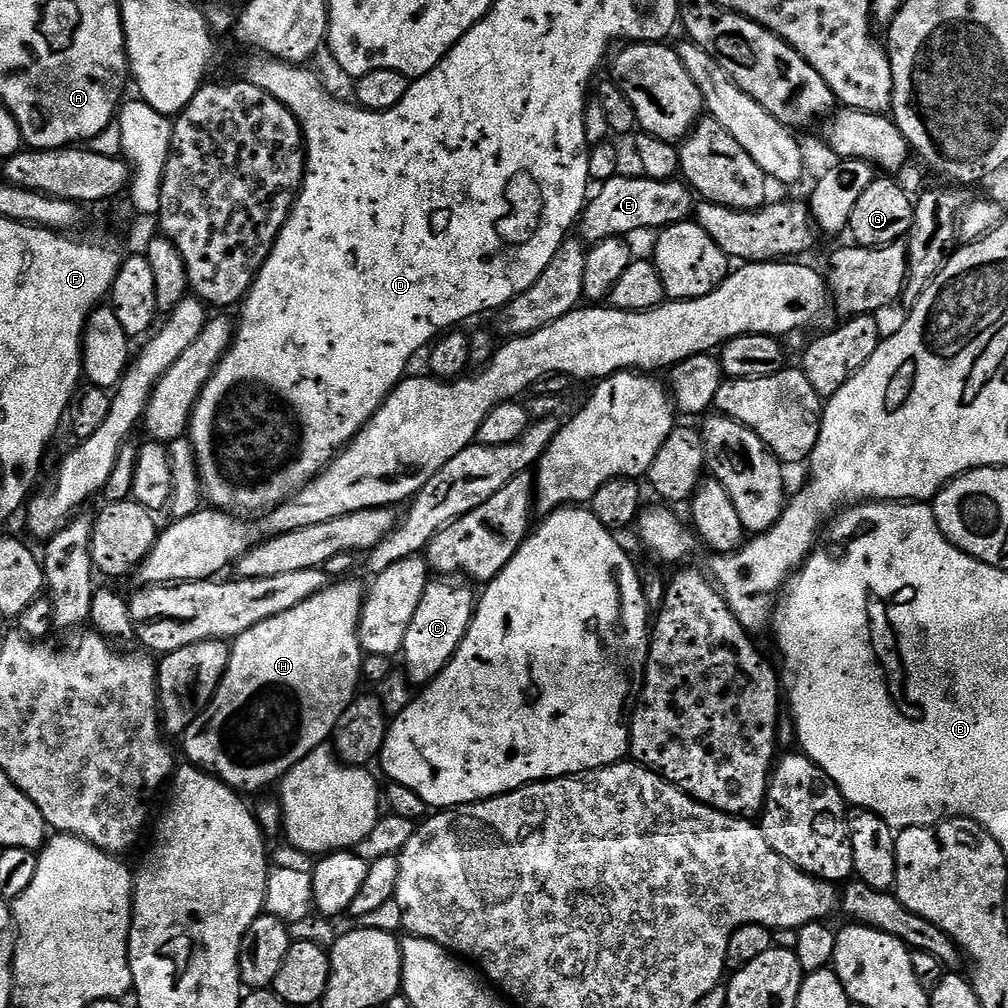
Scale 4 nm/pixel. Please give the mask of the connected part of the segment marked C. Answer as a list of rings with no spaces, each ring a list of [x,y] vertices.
[[[448,578],[433,579],[426,586],[426,590],[422,594],[422,602],[418,602],[418,610],[414,610],[414,618],[410,618],[410,630],[406,630],[406,642],[402,653],[402,661],[404,660],[402,671],[408,675],[408,681],[413,686],[427,686],[433,680],[436,680],[438,674],[442,674],[444,667],[454,658],[462,638],[466,638],[468,627],[472,621],[472,616],[476,612],[478,603],[477,593],[472,593],[471,587],[473,588],[471,583],[453,582]]]

